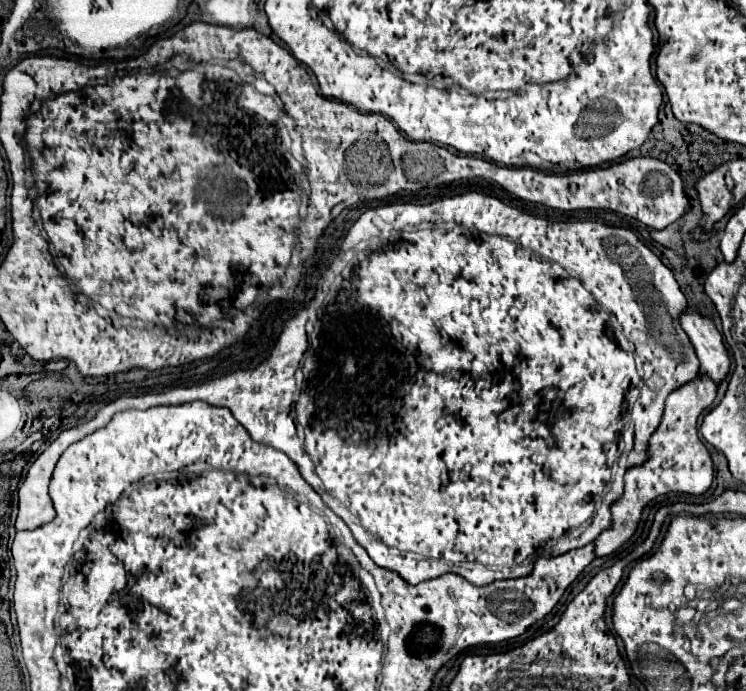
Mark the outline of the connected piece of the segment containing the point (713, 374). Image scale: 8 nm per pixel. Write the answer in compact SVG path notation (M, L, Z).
M688 312L682 314L680 324L696 348L702 376L720 384L730 370L730 356L714 322L696 312Z

